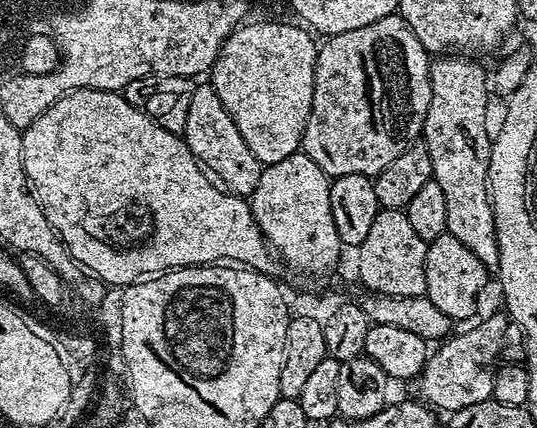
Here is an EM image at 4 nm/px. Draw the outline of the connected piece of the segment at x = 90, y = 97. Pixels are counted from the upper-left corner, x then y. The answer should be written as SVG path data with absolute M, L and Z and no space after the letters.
M80 89L60 97L52 109L48 109L36 121L32 121L30 127L22 131L24 141L24 169L30 178L30 186L33 187L38 202L42 204L48 221L58 233L58 238L71 257L78 262L78 266L85 269L91 276L97 277L103 284L125 289L131 283L137 283L147 277L153 277L164 271L173 271L176 267L200 267L203 265L218 265L223 261L229 261L234 265L251 267L254 271L263 273L273 272L275 256L270 245L263 237L262 231L256 225L254 215L250 212L250 204L241 195L231 195L223 189L204 170L197 157L190 152L185 138L182 135L174 135L168 129L156 125L152 117L148 117L140 109L136 109L126 99L125 94L116 91L101 91L100 89Z

